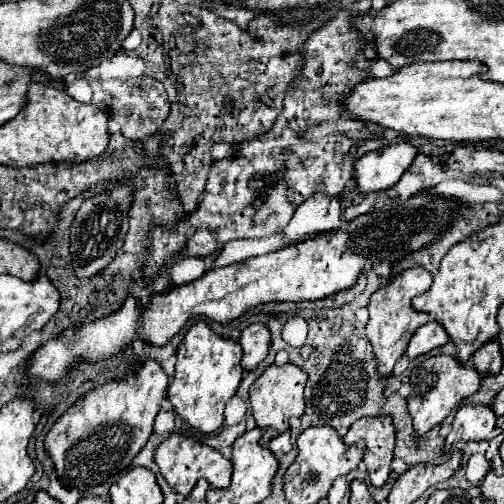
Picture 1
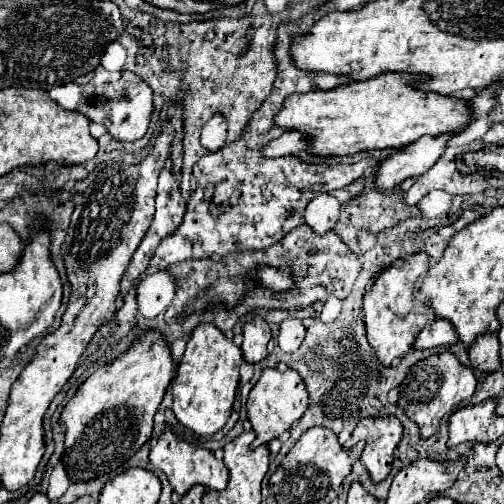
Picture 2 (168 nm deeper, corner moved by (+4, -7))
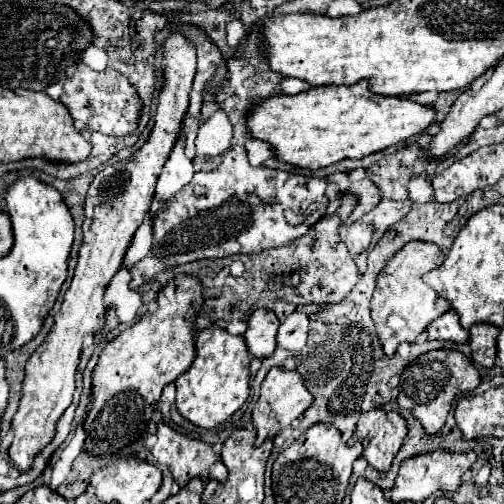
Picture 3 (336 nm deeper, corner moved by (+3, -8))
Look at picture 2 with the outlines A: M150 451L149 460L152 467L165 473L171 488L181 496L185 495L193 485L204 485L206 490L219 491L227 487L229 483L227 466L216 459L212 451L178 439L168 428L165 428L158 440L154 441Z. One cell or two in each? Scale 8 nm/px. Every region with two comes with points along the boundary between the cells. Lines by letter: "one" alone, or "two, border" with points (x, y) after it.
A: one

